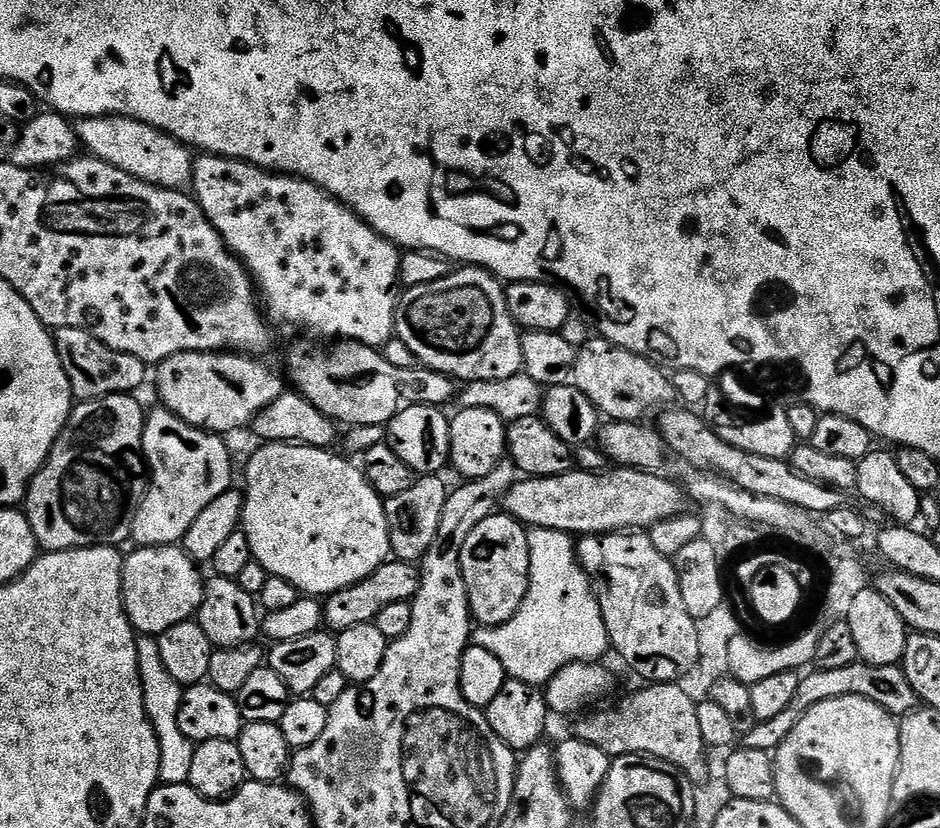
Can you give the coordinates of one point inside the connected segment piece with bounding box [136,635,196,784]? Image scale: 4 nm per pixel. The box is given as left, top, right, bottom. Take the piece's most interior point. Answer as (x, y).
(162, 696)

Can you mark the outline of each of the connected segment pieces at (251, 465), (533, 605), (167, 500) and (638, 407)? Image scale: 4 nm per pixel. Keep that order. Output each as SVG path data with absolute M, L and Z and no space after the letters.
M264 442L259 446L261 448L249 458L248 469L244 472L242 531L246 534L246 542L250 542L252 558L268 571L268 575L286 578L286 582L290 582L301 594L307 594L312 598L327 598L346 586L354 586L354 582L362 582L362 578L374 574L378 566L388 563L392 556L392 547L390 546L384 500L370 486L370 482L357 465L355 468L350 461L335 456L335 451L327 448L311 448L305 444L281 444L279 442Z
M528 528L528 545L530 582L522 606L518 606L510 622L499 624L496 628L477 627L474 632L474 644L482 650L490 650L490 654L494 654L498 662L502 662L505 673L511 679L521 680L533 686L545 686L567 664L599 661L600 655L606 650L609 651L610 645L606 622L602 618L602 610L598 606L596 595L592 592L592 584L576 558L573 537L558 530Z
M156 406L156 409L147 413L144 422L144 458L146 461L147 471L150 473L150 479L146 484L144 498L140 502L139 508L136 510L136 517L132 523L131 543L136 546L176 546L181 543L186 534L186 530L190 530L190 526L194 526L194 518L198 518L198 514L202 514L202 510L206 510L206 506L210 506L210 502L214 502L214 498L218 498L218 494L229 491L233 487L232 484L232 456L228 453L228 448L223 444L219 435L211 432L205 432L202 428L195 428L186 423L182 418L178 418L168 408Z
M589 338L576 353L571 383L576 385L590 402L594 402L601 417L613 420L645 419L644 415L655 404L668 406L674 400L672 381L669 373L659 368L659 363L653 362L649 357L639 356L630 350L620 348L603 338Z

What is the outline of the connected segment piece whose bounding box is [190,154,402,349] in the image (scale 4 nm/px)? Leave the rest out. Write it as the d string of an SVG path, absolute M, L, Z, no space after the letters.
M200 154L195 157L190 192L196 203L200 205L201 212L206 214L206 218L214 226L214 230L219 232L228 251L247 268L248 275L252 277L255 287L258 289L263 311L273 325L289 324L292 328L305 328L312 336L336 336L332 338L339 338L341 341L357 340L359 344L368 344L375 349L379 349L387 340L393 339L401 249L390 243L384 236L380 236L360 216L351 212L339 200L329 196L327 192L323 192L309 180L300 179L299 176L285 176L279 172L268 172L264 168L248 164L244 160L231 160L225 156L211 154Z

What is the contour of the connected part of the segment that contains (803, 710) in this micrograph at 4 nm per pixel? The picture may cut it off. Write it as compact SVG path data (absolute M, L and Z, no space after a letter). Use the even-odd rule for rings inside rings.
M857 662L850 666L841 666L839 670L816 668L801 675L798 691L794 694L793 700L790 701L790 706L786 706L786 710L780 711L775 718L758 720L752 729L743 733L743 747L775 753L780 744L786 742L790 730L794 730L797 722L814 706L818 706L818 702L830 702L830 698L846 698L847 696L866 698L870 702L882 706L891 716L897 718L909 716L918 707L918 697L914 686L910 686L910 678L906 678L900 664L870 666L863 662ZM808 674L809 676L807 676Z

